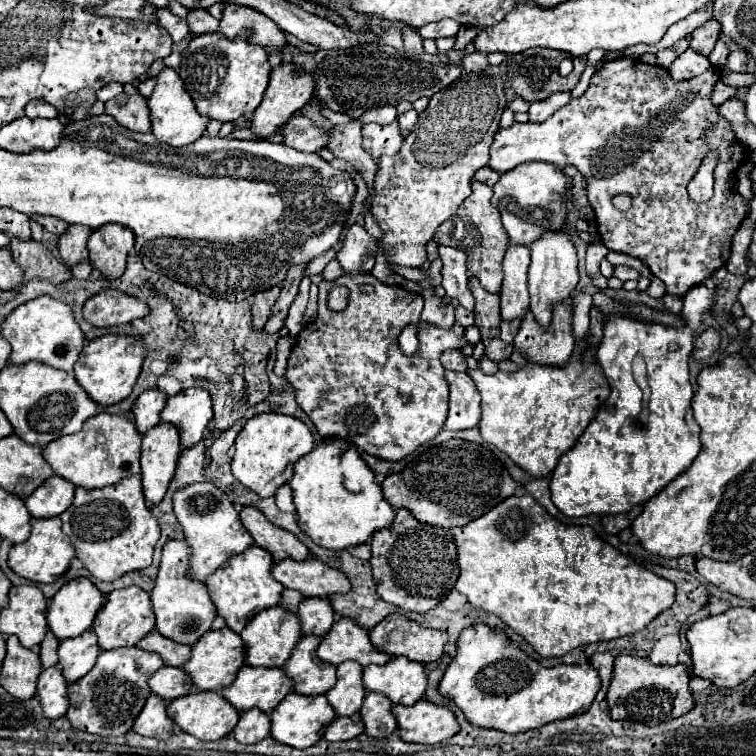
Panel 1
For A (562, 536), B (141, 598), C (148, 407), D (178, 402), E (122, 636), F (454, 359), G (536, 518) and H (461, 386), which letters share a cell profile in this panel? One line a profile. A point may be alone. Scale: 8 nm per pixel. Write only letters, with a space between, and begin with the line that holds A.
A G
B E
C
D
F
H

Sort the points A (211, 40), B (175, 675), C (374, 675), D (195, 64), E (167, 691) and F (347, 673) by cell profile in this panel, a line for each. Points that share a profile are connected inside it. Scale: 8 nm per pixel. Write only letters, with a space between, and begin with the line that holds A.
A D
B E
C
F

